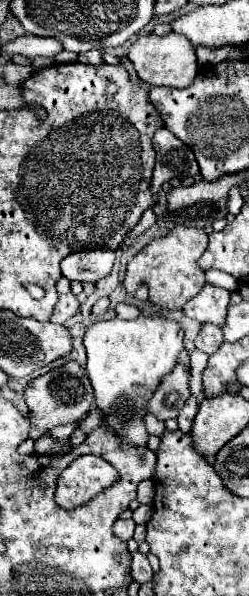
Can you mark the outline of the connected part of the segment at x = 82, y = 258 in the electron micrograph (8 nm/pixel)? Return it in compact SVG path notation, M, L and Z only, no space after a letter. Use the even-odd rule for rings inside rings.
M84 250L70 254L62 260L62 274L68 280L98 282L110 274L116 252L112 250Z

